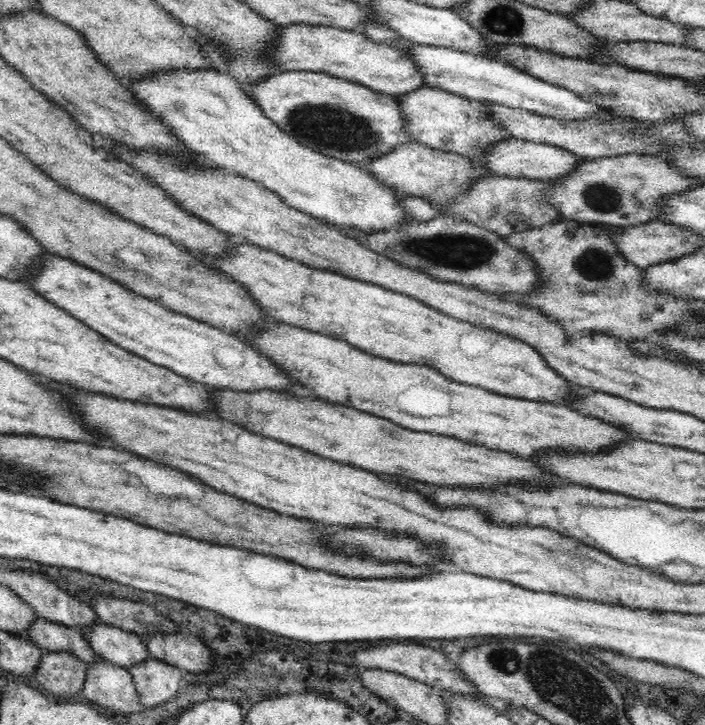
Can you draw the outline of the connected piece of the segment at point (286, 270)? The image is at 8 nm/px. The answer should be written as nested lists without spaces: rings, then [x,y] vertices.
[[[231,239],[220,256],[209,256],[203,250],[191,250],[181,244],[179,246],[184,253],[190,253],[192,257],[204,261],[210,269],[220,271],[238,285],[242,285],[250,293],[252,303],[256,303],[266,316],[282,323],[335,337],[377,358],[432,367],[455,382],[481,387],[508,397],[560,404],[560,401],[568,399],[571,394],[572,384],[558,375],[533,346],[442,314],[408,295],[370,282],[365,283],[331,270],[290,260],[281,254],[261,249],[244,240],[232,241]]]

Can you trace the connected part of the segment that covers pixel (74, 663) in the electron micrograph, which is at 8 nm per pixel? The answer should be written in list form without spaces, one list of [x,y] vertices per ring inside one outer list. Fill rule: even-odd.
[[[44,650],[35,667],[35,678],[48,692],[68,699],[82,690],[86,664],[71,652]]]

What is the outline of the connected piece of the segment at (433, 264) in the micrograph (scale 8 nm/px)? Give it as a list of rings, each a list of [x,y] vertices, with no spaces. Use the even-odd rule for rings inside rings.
[[[448,214],[434,215],[426,222],[410,220],[398,228],[372,232],[353,226],[336,225],[327,220],[322,220],[322,223],[341,230],[366,249],[438,281],[458,283],[500,296],[502,293],[526,294],[538,280],[538,271],[534,272],[534,261],[526,253],[510,247],[498,233]]]

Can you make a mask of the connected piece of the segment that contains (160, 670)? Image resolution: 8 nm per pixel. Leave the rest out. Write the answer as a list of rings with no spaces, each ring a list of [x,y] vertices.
[[[146,658],[132,664],[128,670],[136,683],[139,699],[145,706],[158,706],[174,698],[180,688],[180,669],[157,658]]]

